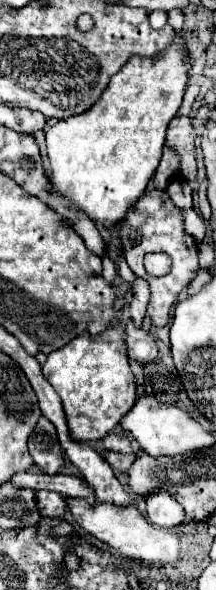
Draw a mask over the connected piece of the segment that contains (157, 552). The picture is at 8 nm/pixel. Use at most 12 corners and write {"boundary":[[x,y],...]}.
{"boundary":[[71,500],[81,528],[147,566],[173,566],[179,538],[133,506]]}

